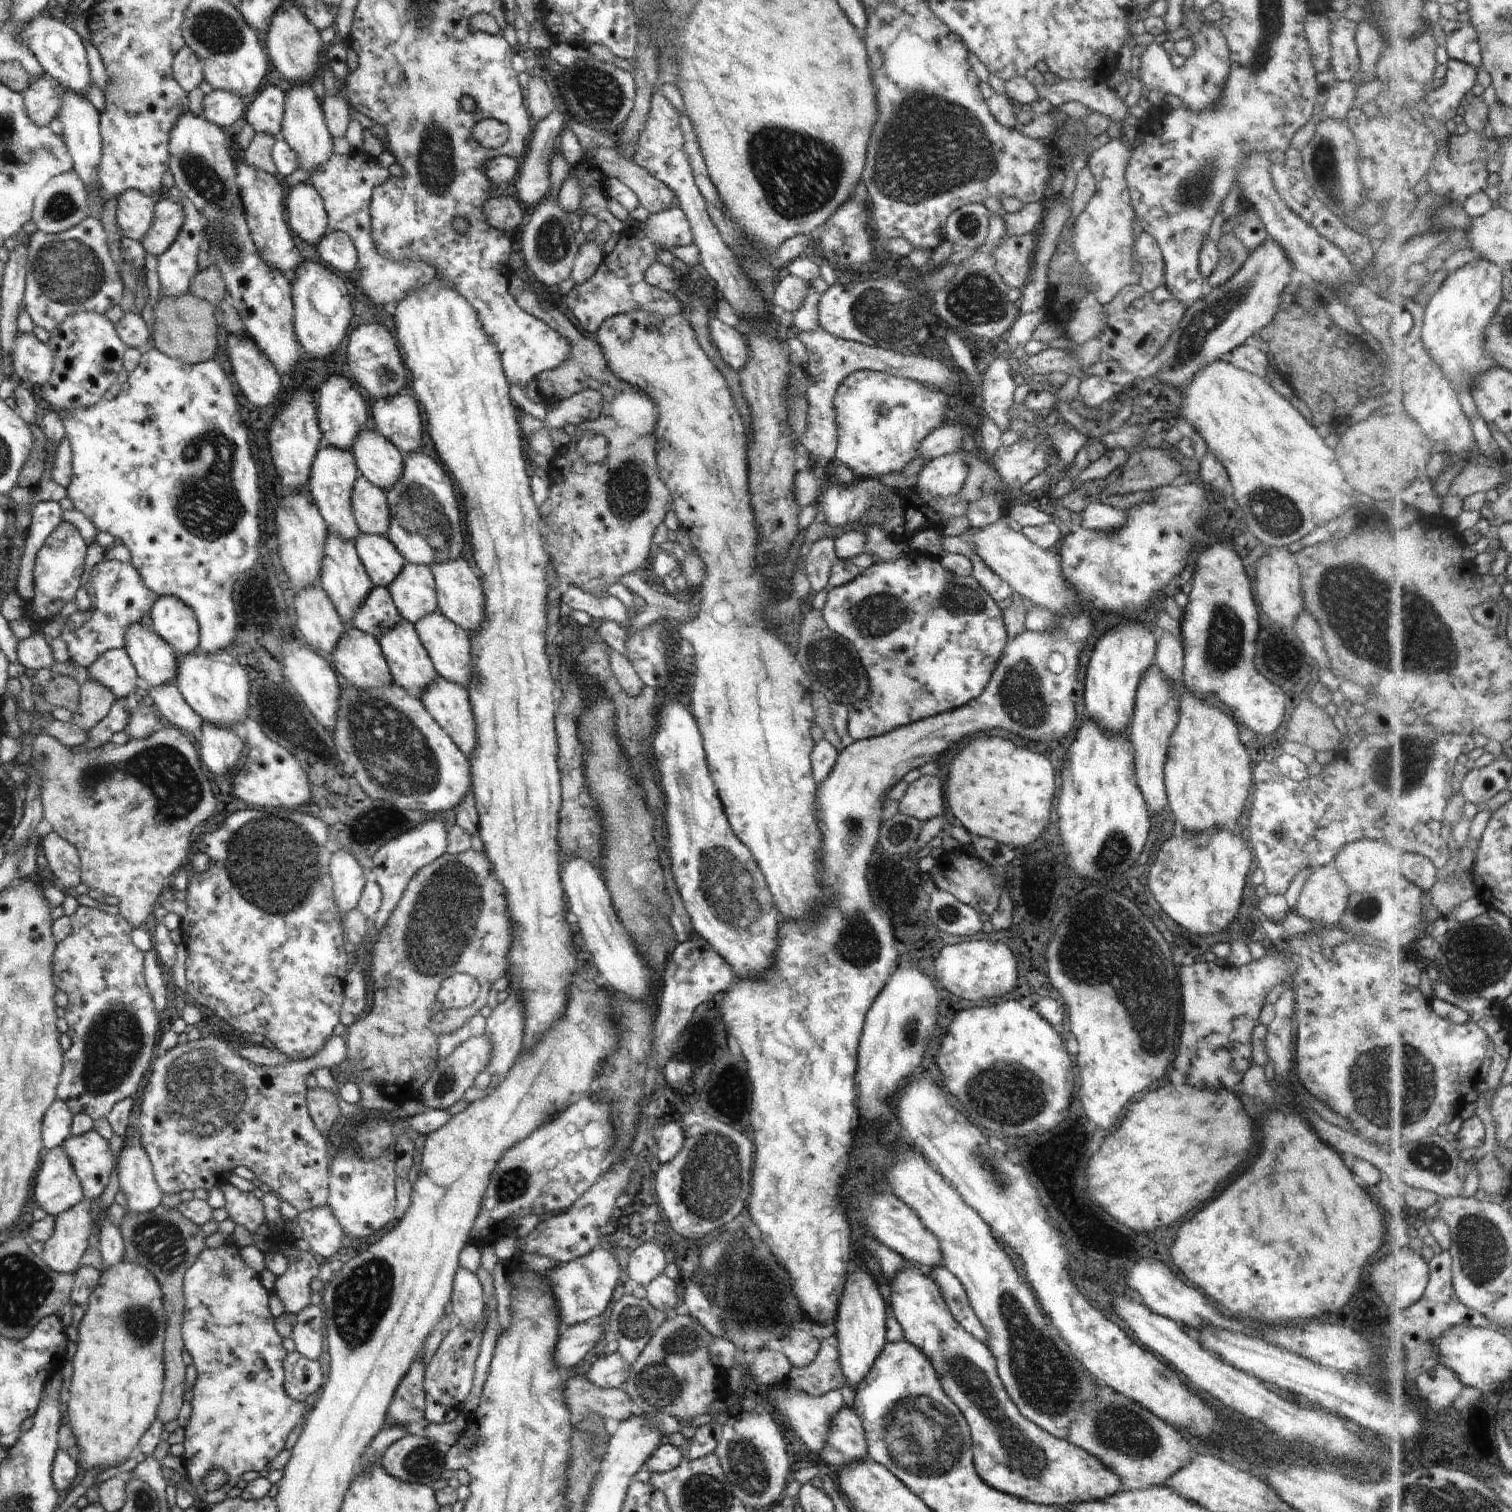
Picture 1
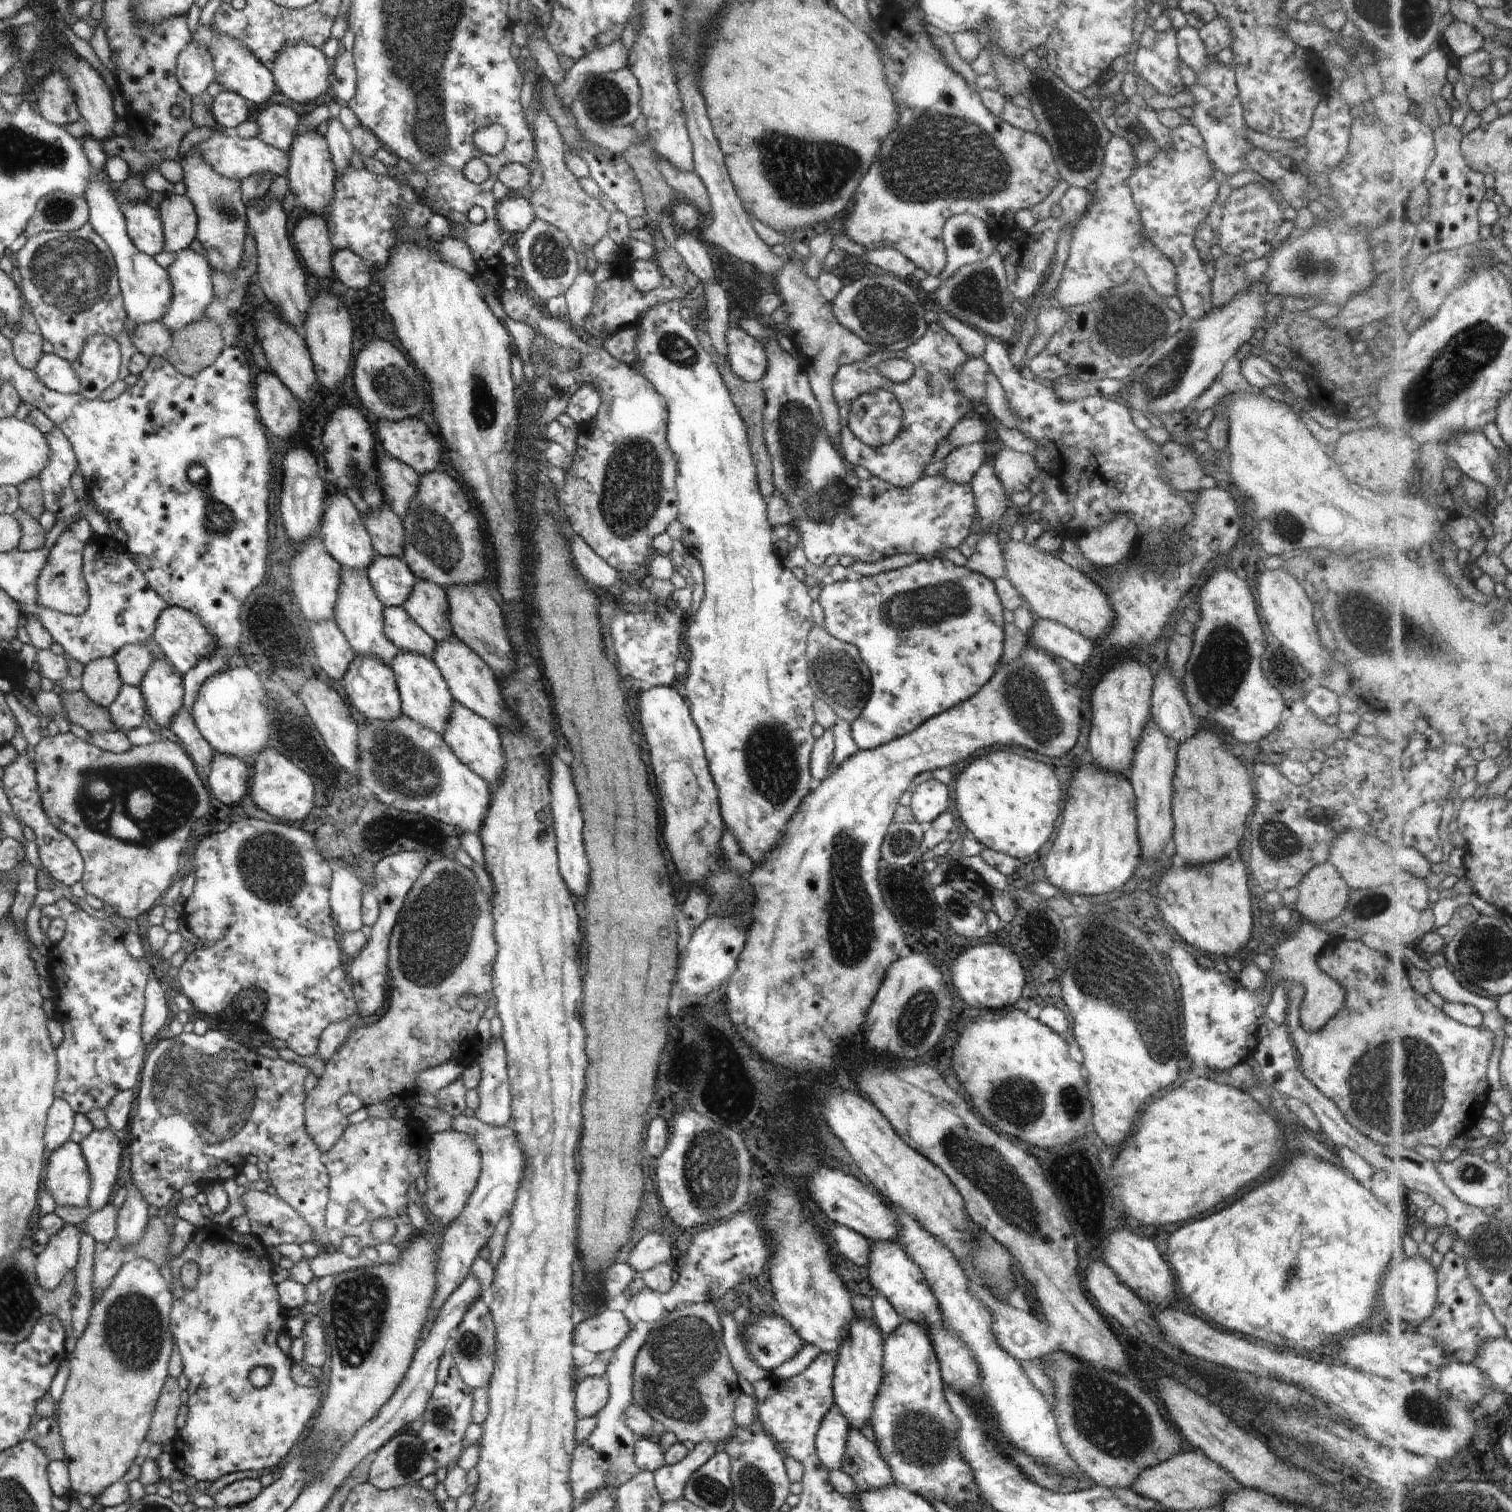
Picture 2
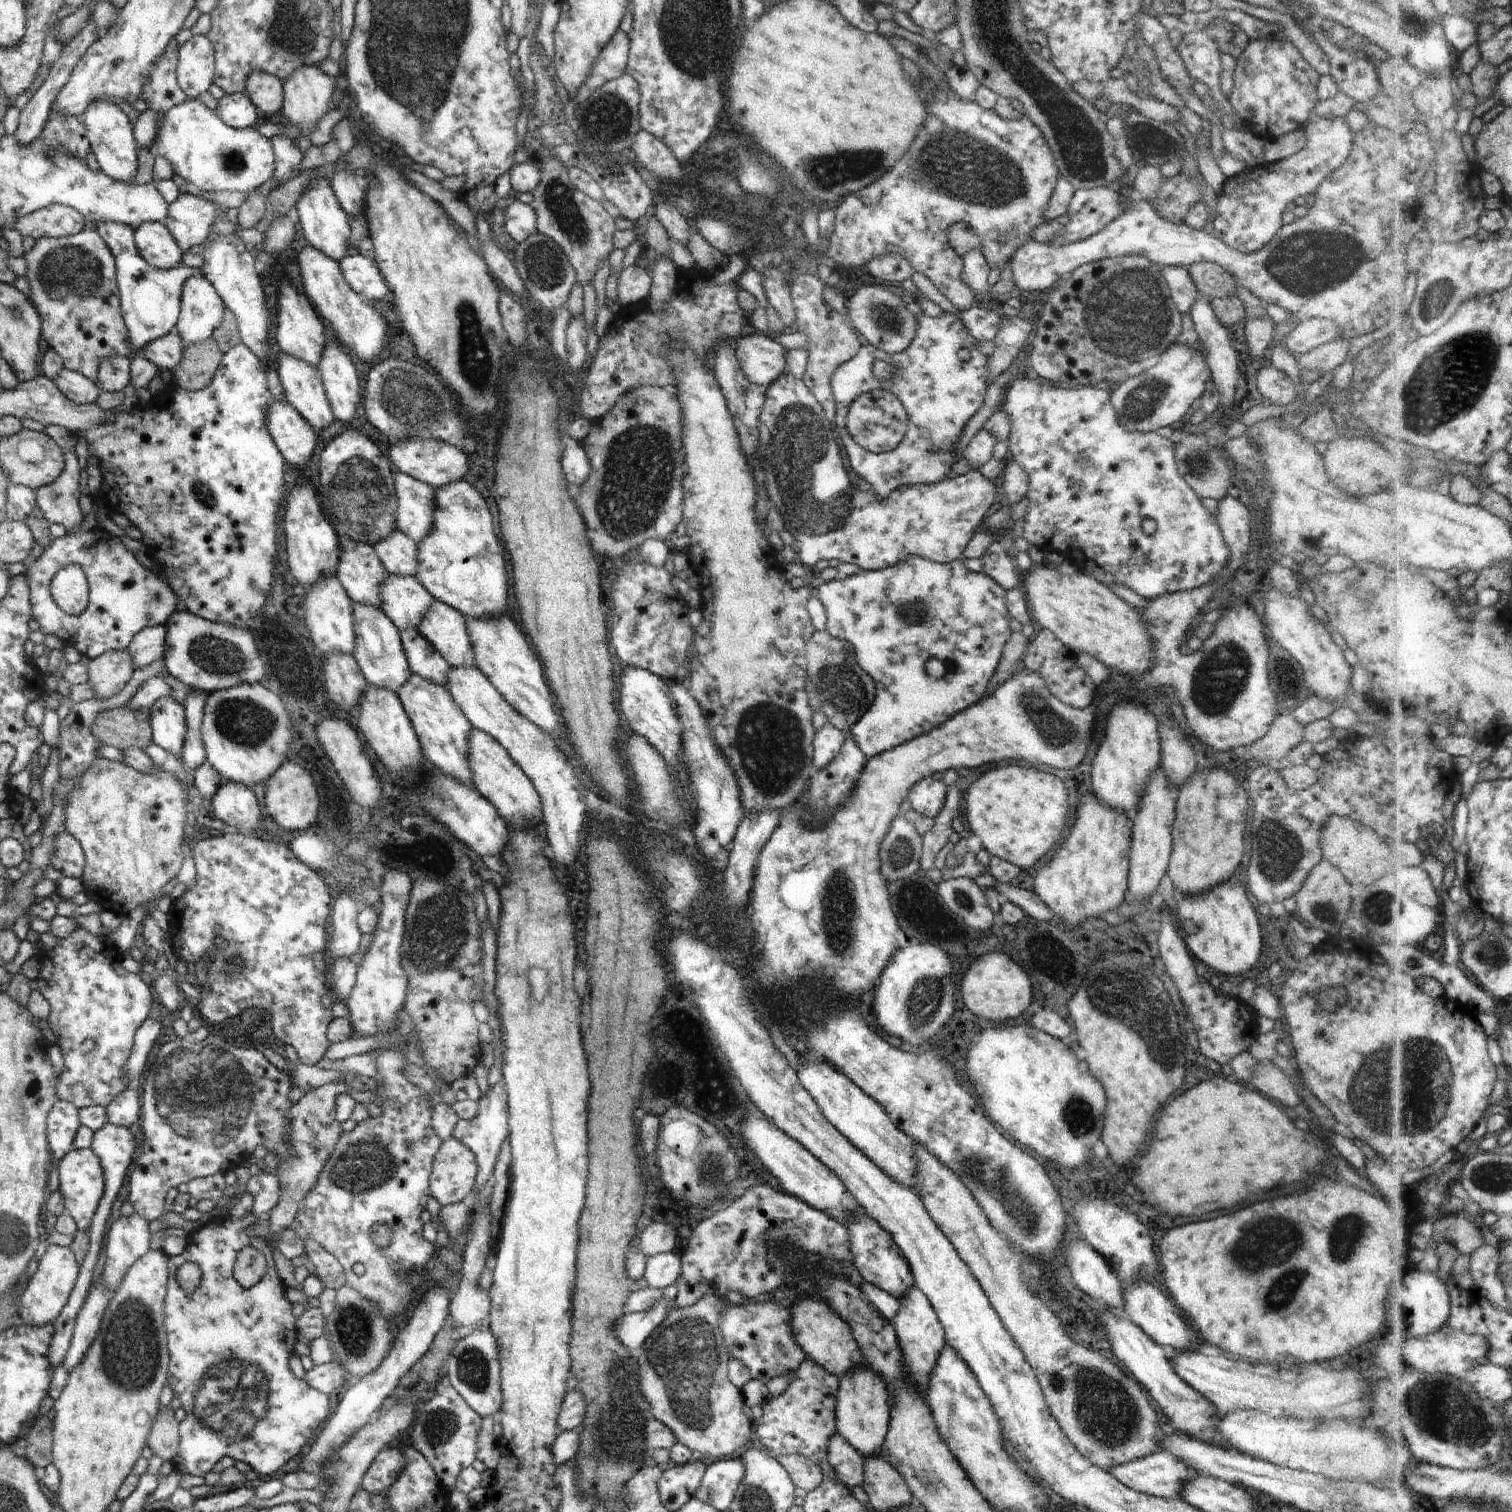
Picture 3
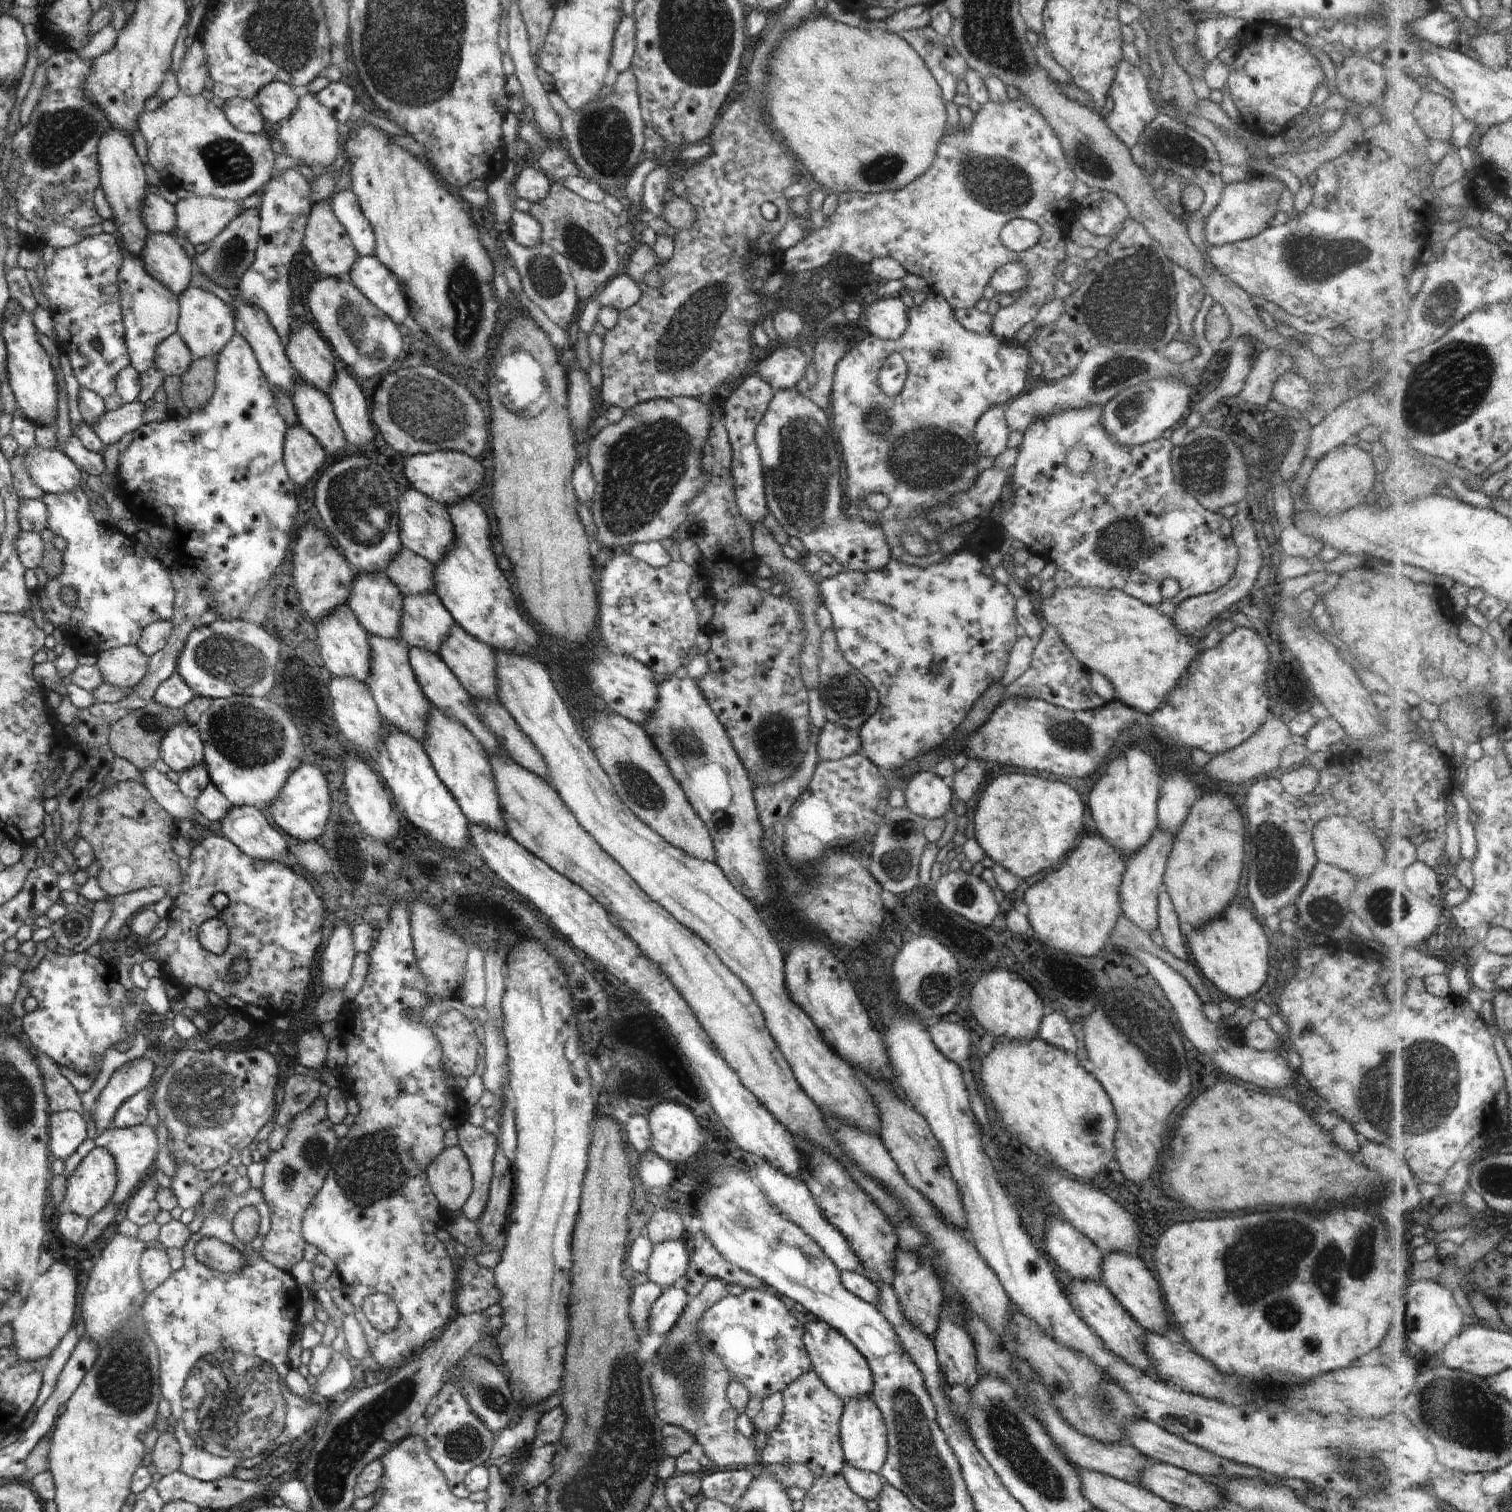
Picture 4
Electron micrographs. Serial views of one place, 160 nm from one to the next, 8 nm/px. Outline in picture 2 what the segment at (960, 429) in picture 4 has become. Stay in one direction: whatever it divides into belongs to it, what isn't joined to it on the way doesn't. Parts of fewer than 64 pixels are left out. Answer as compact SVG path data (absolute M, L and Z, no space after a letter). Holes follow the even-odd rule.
M931 323L927 325L924 336L903 351L892 353L875 349L866 360L842 365L836 371L831 384L833 397L839 408L841 456L850 464L869 470L872 477L889 482L895 487L906 488L921 479L937 446L946 440L947 434L966 412L977 405L960 392L953 381L957 368L968 360L969 356L953 336L942 325ZM888 359L904 359L912 364L914 372L910 380L895 383L882 376L879 366Z

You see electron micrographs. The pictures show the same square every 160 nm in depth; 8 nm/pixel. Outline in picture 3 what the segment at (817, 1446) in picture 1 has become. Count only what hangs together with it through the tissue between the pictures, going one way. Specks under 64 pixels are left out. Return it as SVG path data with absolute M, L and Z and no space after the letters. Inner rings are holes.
M838 1433L828 1442L828 1463L834 1468L837 1480L850 1490L855 1486L862 1486L864 1458Z

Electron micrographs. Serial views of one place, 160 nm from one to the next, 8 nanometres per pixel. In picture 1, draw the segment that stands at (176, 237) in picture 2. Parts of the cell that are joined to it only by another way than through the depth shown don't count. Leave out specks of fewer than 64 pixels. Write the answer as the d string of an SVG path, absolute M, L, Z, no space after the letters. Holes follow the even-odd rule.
M170 198L155 203L153 224L140 241L152 256L164 254L181 231L185 212L178 200Z

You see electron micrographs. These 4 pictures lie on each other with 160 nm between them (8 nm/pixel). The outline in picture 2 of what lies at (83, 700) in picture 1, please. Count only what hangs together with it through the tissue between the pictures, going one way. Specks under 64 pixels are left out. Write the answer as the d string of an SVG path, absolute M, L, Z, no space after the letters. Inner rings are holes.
M103 658L89 662L81 675L81 689L98 706L108 708L122 688L117 666L112 658Z

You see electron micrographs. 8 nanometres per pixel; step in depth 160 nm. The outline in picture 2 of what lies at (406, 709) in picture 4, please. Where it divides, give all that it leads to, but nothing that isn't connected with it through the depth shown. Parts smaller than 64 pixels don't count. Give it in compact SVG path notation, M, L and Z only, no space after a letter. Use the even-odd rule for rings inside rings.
M346 567L340 569L341 579L337 590L335 602L335 622L338 628L348 639L349 645L358 655L374 655L390 666L392 659L400 651L392 644L383 631L383 604L378 600L365 570L350 570Z

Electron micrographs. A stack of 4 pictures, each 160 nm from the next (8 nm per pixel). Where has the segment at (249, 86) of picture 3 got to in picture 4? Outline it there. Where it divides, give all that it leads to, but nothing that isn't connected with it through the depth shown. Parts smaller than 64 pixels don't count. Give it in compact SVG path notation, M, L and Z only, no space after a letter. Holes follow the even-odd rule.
M272 81L258 89L256 102L265 120L278 122L293 113L297 98L293 87L280 81Z

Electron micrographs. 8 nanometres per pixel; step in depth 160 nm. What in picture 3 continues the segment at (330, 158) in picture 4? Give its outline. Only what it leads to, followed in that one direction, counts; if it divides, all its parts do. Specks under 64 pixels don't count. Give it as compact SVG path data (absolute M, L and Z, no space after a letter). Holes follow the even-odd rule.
M319 65L304 66L300 70L294 70L294 74L290 74L290 78L286 78L283 82L284 103L282 113L290 120L292 125L301 130L300 136L309 136L312 128L333 107L333 90L334 79L325 74Z

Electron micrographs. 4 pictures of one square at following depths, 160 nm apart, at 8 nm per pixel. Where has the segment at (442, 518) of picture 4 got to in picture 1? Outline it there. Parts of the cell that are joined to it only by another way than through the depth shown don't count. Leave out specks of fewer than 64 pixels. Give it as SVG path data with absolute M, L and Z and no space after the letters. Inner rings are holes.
M362 429L351 453L359 474L384 492L391 489L403 473L403 453L376 430Z

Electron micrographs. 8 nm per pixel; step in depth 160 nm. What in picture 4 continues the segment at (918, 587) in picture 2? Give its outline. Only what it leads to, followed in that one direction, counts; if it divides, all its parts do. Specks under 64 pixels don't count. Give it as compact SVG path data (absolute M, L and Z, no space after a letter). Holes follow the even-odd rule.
M964 548L927 567L905 565L891 559L882 570L866 574L843 570L818 578L819 592L833 617L832 630L843 657L872 683L878 693L879 707L857 733L860 752L885 774L950 740L974 702L1004 676L1010 651L1019 639L1014 610L1016 598L1005 584L982 573L981 559L972 550ZM932 664L938 666L938 674L932 672Z

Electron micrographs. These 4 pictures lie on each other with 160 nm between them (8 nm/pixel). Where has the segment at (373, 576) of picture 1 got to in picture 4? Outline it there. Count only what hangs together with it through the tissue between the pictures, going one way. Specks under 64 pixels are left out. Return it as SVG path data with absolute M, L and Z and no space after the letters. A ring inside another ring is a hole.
M436 593L403 595L399 638L406 644L436 653L442 639L449 635L455 624L452 615Z

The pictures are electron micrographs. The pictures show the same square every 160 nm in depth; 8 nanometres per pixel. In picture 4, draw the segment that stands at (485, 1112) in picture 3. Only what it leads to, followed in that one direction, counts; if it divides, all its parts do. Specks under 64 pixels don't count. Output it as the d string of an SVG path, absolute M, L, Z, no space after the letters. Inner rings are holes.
M469 1122L462 1123L456 1129L457 1145L466 1155L473 1174L472 1192L460 1211L477 1224L489 1197L497 1133L491 1125L477 1127Z

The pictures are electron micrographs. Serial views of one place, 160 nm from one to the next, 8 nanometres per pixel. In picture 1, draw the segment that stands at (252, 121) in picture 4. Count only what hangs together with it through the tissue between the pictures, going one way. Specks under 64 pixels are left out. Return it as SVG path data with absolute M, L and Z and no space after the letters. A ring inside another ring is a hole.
M213 89L201 102L202 117L221 129L229 128L245 114L242 99L230 91Z

